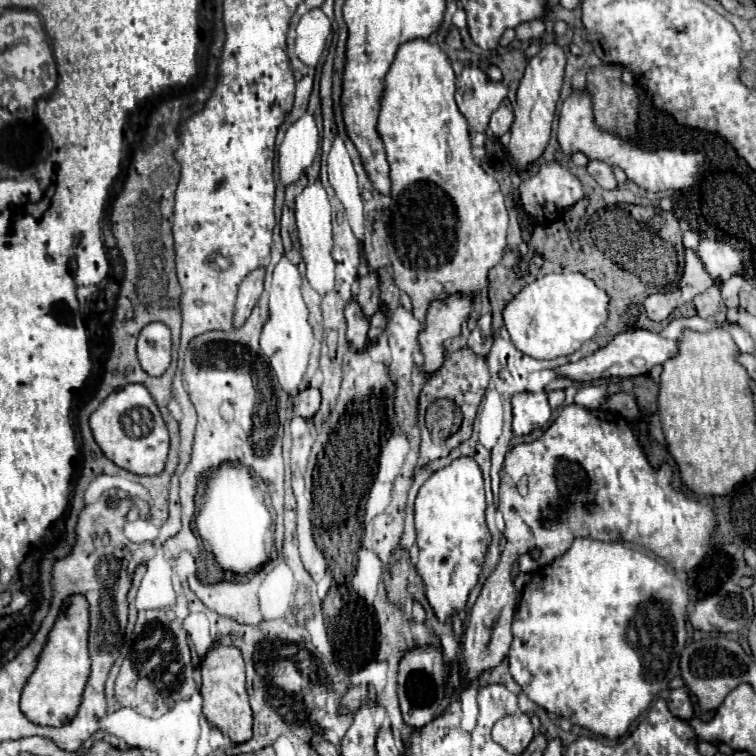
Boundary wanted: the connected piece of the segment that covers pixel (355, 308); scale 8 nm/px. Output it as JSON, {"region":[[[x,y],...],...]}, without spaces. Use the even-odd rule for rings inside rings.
{"region":[[[348,302],[346,306],[346,322],[348,332],[346,338],[356,352],[362,352],[368,344],[368,318],[364,316],[362,308],[356,302]]]}

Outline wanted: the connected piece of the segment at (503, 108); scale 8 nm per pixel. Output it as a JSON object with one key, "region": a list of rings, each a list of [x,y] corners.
{"region":[[[504,98],[502,104],[498,106],[498,110],[490,118],[490,130],[494,132],[494,136],[502,136],[502,134],[506,134],[510,130],[512,120],[514,120],[514,112],[512,112],[510,100]]]}

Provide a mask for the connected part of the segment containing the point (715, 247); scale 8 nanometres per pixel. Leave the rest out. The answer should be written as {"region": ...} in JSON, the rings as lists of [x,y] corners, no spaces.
{"region":[[[702,240],[702,244],[698,246],[698,254],[710,276],[718,282],[724,282],[730,276],[738,274],[748,262],[738,248],[728,242],[716,240]]]}

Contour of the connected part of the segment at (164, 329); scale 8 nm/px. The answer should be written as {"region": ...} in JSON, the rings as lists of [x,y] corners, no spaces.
{"region":[[[152,322],[142,328],[138,338],[138,358],[142,368],[150,376],[162,376],[170,366],[172,336],[170,328],[160,322]]]}

